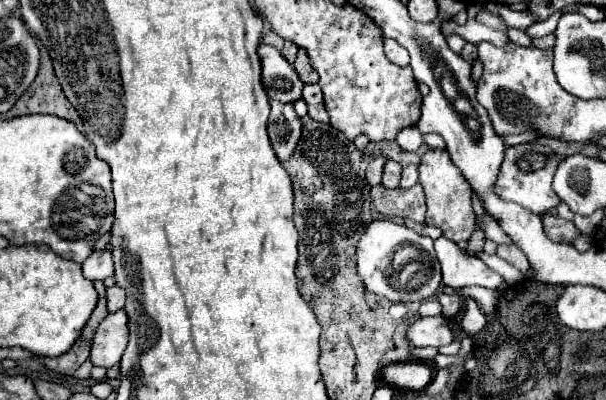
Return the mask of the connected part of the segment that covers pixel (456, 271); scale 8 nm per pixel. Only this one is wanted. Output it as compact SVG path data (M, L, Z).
M447 237L435 239L435 251L443 269L443 283L449 287L467 287L481 285L487 289L497 289L503 283L503 277L489 269L481 259L467 257L457 245Z

